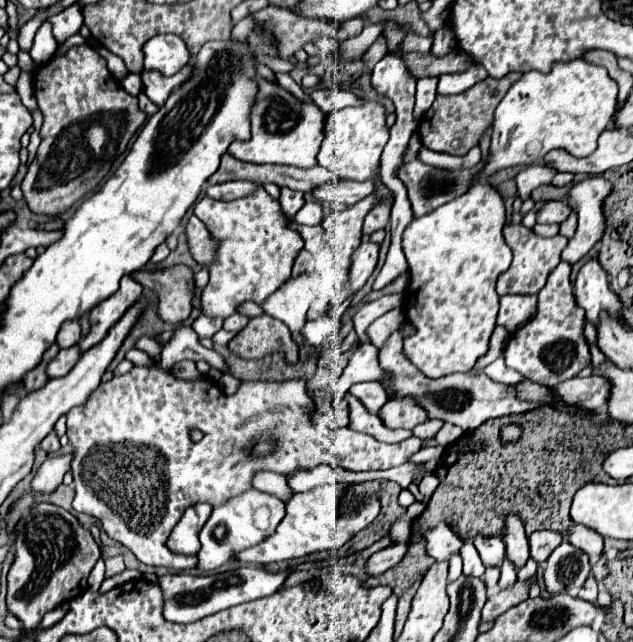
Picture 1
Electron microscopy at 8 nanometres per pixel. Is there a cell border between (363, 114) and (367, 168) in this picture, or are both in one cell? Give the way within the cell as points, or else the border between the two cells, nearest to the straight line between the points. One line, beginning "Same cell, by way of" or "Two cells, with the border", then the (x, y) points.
Same cell, by way of (356, 140)

